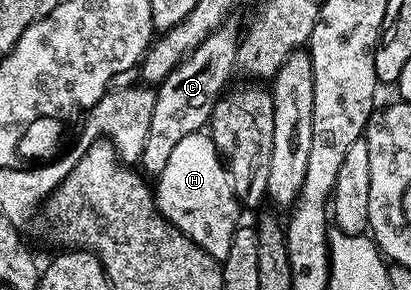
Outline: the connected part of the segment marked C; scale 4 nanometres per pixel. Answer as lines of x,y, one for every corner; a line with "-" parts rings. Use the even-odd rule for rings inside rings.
225,22
215,29
166,77
160,86
157,86
154,114
138,162
145,176
159,176
166,167
175,144
186,135
201,132
209,124
213,107
220,94
225,92
227,85
231,82
230,77
233,77
235,72
239,40
233,23

